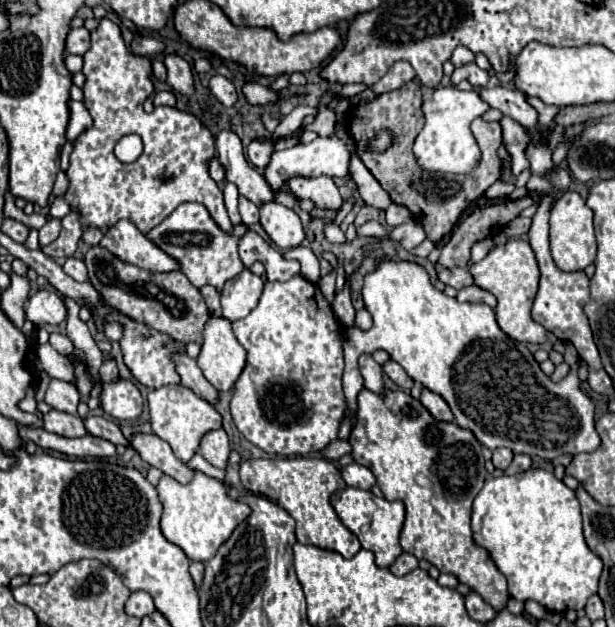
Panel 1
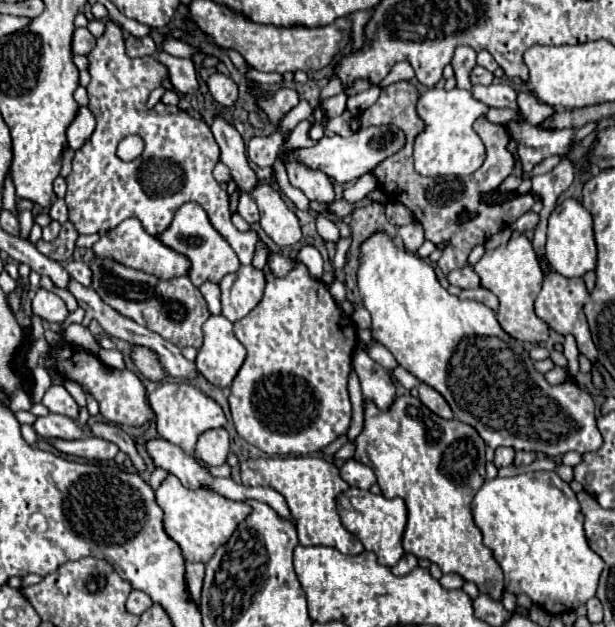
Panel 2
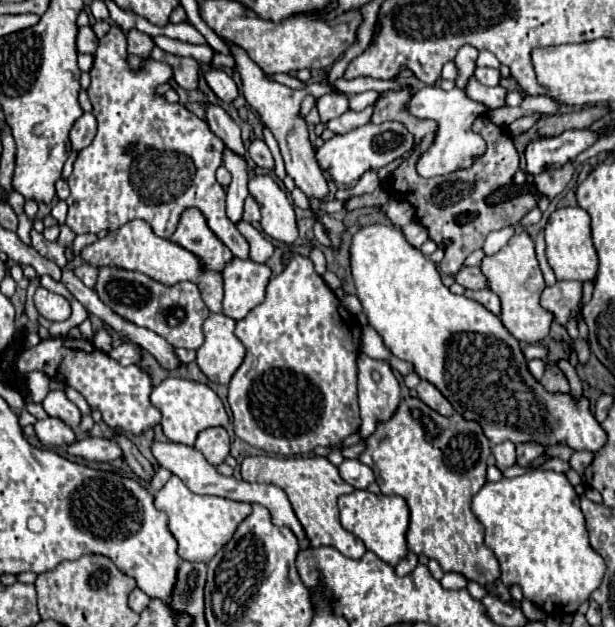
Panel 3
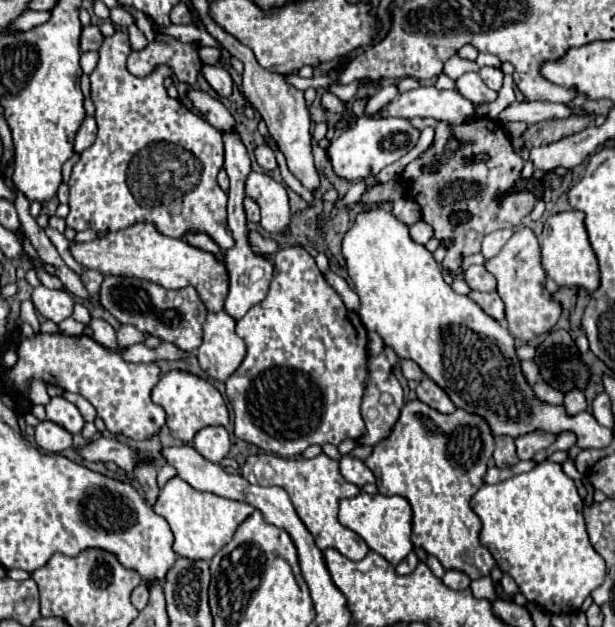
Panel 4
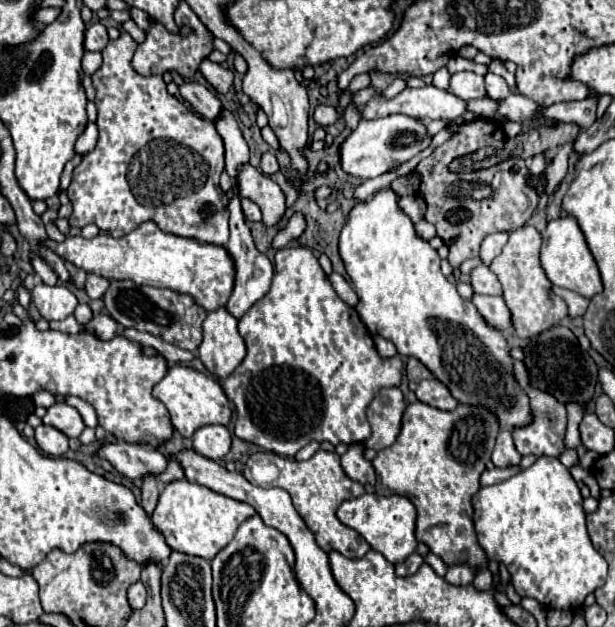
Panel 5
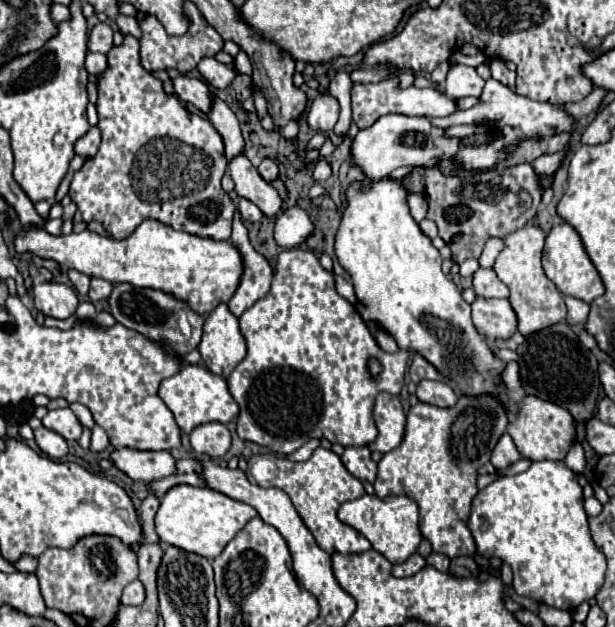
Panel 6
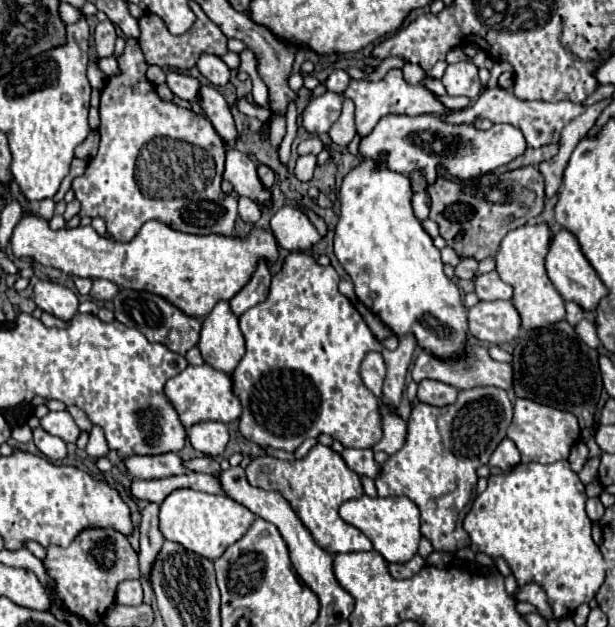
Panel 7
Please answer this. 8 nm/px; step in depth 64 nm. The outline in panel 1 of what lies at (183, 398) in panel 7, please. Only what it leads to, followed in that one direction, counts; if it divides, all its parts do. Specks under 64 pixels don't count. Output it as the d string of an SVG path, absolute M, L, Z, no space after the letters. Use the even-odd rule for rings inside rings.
M168 384L152 390L148 394L148 406L150 406L152 432L162 440L166 440L176 452L176 456L180 456L180 460L184 462L188 462L196 454L200 438L206 432L222 428L222 416L216 412L216 408L182 384Z

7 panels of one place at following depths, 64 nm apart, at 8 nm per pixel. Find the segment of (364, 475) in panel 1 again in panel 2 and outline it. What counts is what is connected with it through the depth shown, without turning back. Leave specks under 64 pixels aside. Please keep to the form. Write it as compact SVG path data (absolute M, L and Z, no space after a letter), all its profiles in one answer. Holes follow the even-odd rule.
M346 460L346 464L340 468L340 476L354 488L362 488L362 490L368 490L374 482L376 482L376 476L372 472L370 466L364 466L356 460Z

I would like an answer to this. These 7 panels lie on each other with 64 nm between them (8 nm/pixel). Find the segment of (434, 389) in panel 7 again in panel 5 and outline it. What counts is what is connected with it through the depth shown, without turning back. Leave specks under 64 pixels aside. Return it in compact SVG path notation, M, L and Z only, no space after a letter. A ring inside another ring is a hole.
M436 378L432 380L422 380L416 388L416 398L424 404L430 404L434 408L440 408L440 410L454 410L456 408L456 400L454 396L450 394L450 390Z

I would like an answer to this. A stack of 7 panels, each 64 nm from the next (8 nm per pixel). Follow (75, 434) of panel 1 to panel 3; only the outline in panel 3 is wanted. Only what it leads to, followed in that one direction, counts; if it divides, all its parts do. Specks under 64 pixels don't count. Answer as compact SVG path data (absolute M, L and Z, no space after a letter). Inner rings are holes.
M44 418L36 422L36 438L42 442L42 446L70 446L76 442L74 430L68 428L62 420L56 418Z

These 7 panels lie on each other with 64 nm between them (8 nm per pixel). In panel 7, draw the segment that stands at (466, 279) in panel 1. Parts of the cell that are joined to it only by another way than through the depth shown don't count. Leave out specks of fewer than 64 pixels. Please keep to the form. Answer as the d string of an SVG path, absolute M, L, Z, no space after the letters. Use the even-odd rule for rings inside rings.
M498 272L480 274L480 276L476 276L474 284L476 284L476 294L480 300L486 300L486 302L512 300L512 286L502 282Z

